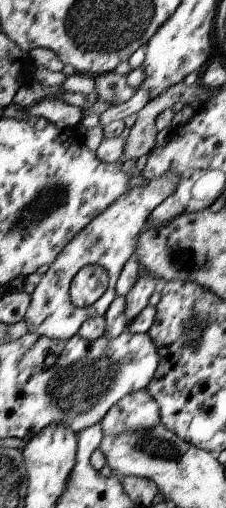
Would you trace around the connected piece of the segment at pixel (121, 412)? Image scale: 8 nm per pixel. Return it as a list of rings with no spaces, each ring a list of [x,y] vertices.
[[[147,389],[137,390],[121,398],[101,421],[104,436],[147,430],[160,423],[160,408]]]

